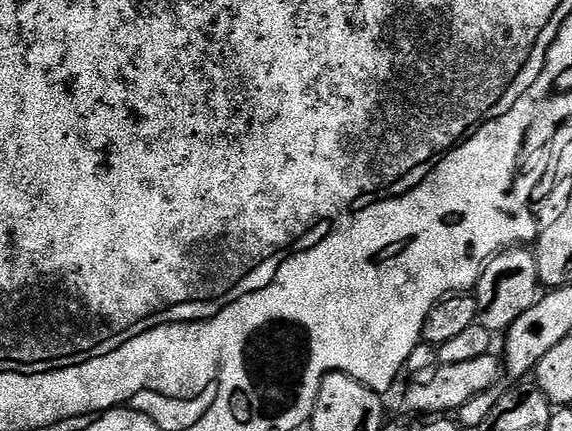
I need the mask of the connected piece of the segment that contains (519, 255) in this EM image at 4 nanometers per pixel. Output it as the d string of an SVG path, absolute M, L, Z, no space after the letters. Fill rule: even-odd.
M527 249L500 251L484 266L483 276L475 284L473 294L477 301L478 323L493 333L506 332L540 297L541 284L534 254Z

